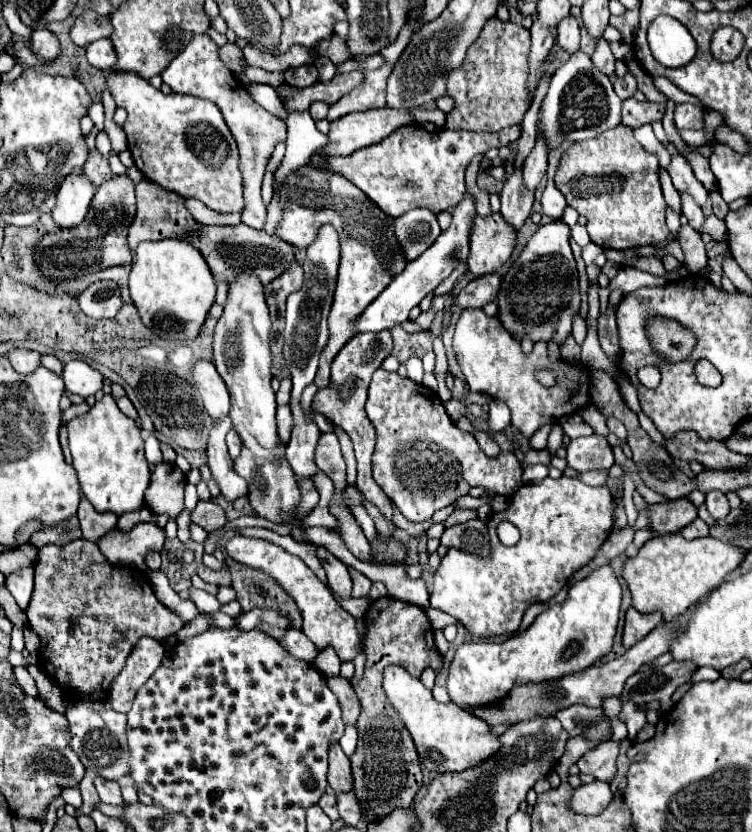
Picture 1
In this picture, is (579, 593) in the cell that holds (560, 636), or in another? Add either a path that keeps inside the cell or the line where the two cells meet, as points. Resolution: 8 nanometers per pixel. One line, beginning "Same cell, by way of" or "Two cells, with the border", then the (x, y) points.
Same cell, by way of (573, 615)

